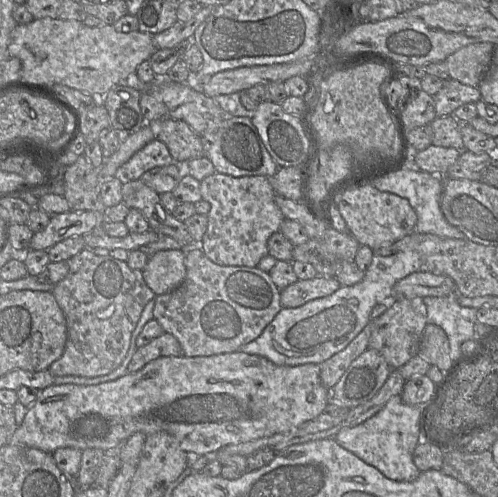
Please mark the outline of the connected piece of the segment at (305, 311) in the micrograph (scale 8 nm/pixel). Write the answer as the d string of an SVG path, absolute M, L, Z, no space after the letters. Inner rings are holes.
M402 251L391 256L374 255L361 282L341 286L329 296L296 308L282 308L261 335L241 346L240 351L263 356L277 365L321 364L346 348L370 322L372 309L394 298L394 285L420 271L420 265L421 257L415 251Z

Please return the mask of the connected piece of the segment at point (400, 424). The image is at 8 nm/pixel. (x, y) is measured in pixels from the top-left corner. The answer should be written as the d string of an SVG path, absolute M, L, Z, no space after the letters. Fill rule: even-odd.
M395 395L371 418L357 426L342 429L333 438L340 446L377 468L387 478L413 481L421 472L413 460L414 450L422 441L418 425L420 409L421 407L404 403L401 395Z

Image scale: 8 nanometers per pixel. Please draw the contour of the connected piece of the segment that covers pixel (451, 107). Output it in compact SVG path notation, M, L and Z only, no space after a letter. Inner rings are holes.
M454 79L444 80L442 88L433 96L437 117L452 115L463 104L481 99L477 86L463 84Z

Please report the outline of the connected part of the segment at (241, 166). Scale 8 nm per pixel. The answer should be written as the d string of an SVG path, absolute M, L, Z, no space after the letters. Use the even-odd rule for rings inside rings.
M231 116L213 131L200 136L204 157L211 160L218 173L233 177L266 176L271 178L279 169L249 117Z

